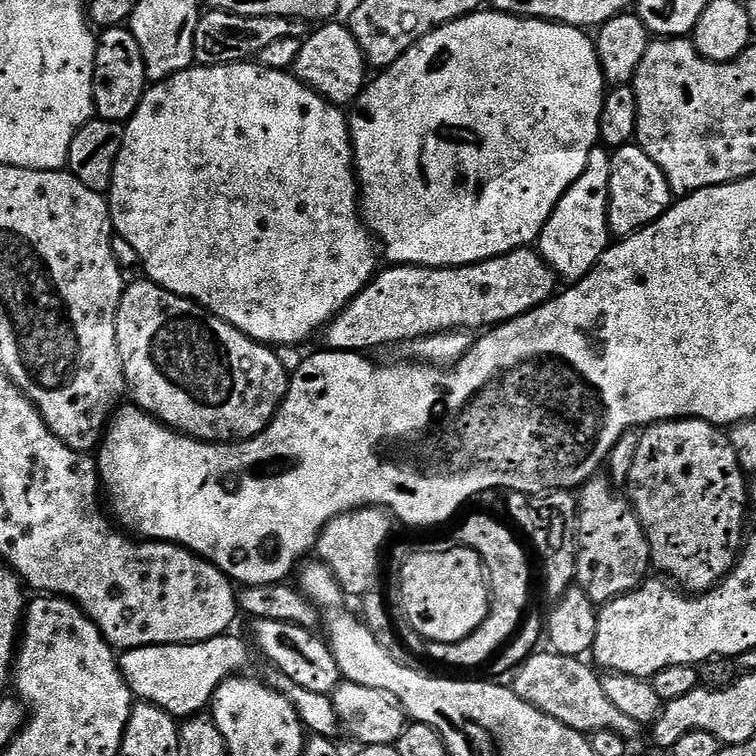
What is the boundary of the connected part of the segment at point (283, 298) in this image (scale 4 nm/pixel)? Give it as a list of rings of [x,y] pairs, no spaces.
[[[241,62],[238,64],[210,64],[207,66],[193,66],[174,74],[165,80],[157,80],[145,91],[144,97],[140,99],[138,110],[124,124],[124,141],[122,150],[118,154],[118,162],[114,166],[114,178],[112,185],[106,193],[108,209],[112,215],[112,226],[115,235],[126,238],[130,245],[134,246],[140,259],[139,267],[144,268],[143,275],[152,283],[170,290],[176,296],[187,300],[193,300],[201,304],[209,312],[213,312],[218,318],[225,320],[230,326],[234,326],[242,334],[246,334],[259,344],[277,346],[276,344],[300,344],[308,340],[312,335],[319,333],[350,301],[358,295],[362,289],[372,281],[378,271],[376,256],[378,260],[378,244],[364,227],[364,221],[360,215],[360,185],[356,182],[356,170],[352,159],[352,131],[348,128],[348,116],[343,107],[331,104],[324,96],[320,96],[313,88],[307,88],[301,80],[291,71],[279,72],[273,68],[266,68],[259,62]]]

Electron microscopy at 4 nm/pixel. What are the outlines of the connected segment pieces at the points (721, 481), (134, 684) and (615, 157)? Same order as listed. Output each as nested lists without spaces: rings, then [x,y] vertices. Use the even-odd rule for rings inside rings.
[[[687,418],[645,427],[634,466],[630,469],[626,496],[644,527],[652,551],[652,564],[655,571],[656,568],[660,571],[657,573],[671,578],[689,593],[699,594],[715,588],[732,571],[746,539],[744,515],[750,501],[746,473],[740,468],[734,446],[730,446],[727,431],[705,420]]]
[[[232,635],[215,636],[206,642],[194,642],[193,644],[155,644],[154,646],[129,648],[119,657],[120,672],[137,701],[158,706],[177,718],[195,716],[203,713],[211,705],[212,696],[222,681],[230,676],[243,673],[247,669],[244,667],[252,660],[251,654],[248,653],[249,641],[239,640],[238,637]]]
[[[633,142],[615,149],[611,153],[611,158],[610,190],[608,191],[608,230],[613,237],[623,238],[631,236],[632,233],[645,228],[647,224],[652,224],[658,218],[662,218],[662,214],[666,214],[674,203],[674,193],[666,174],[662,174],[662,170],[658,170],[658,162],[654,162],[654,158],[650,158],[650,154],[646,154],[646,150],[642,150],[639,144]]]

